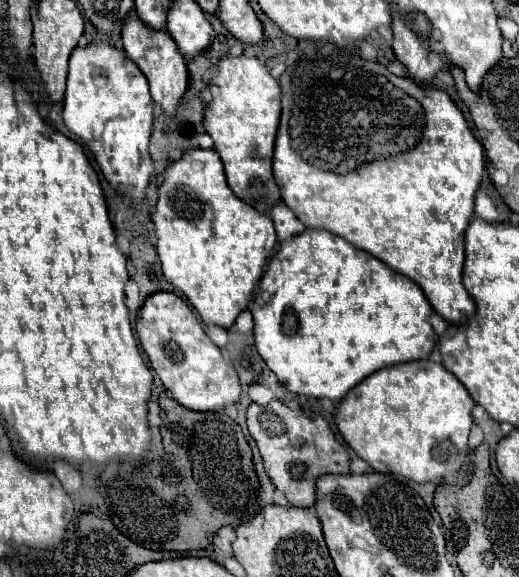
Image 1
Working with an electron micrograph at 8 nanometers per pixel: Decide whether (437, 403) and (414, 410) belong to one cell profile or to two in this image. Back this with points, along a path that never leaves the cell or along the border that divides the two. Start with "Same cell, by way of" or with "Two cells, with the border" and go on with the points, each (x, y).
Same cell, by way of (423, 419)

